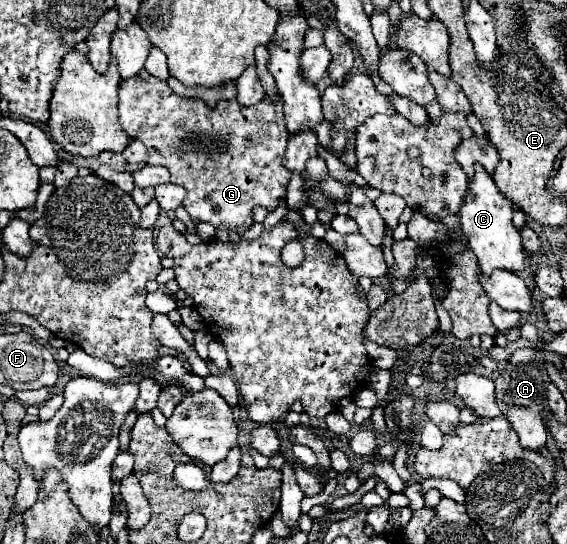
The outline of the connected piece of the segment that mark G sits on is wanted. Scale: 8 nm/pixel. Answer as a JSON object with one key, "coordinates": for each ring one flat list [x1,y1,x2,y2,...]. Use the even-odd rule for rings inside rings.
{"coordinates":[[134,77,134,79,126,79,120,83,120,103,118,103,118,115,120,115,120,123,122,123,122,129,132,137,132,139,138,139,146,145,148,149,148,163,150,165,164,165,168,171,170,171,170,183,176,183,176,185,182,185,188,193,188,197,184,197,184,209,188,211,188,215,196,221,196,223,212,223,214,227,220,227,222,223,226,225,226,229,230,233,238,233,238,229,248,229,254,221,252,221,252,209,256,205,264,205,268,211,272,211,272,207,276,207,278,199,280,197,286,197,286,187,288,187,288,181,290,181,290,171,282,165,282,157,284,157,284,151,286,151,286,141,288,141,288,133,286,133,286,127,284,127,284,113,282,113,282,103,276,101,272,103,272,99,264,99,260,101,258,105,254,107,244,107,240,105,236,99,232,101,220,101,216,103,216,107,208,107,204,101,200,99,184,99,184,97,178,97,166,81,158,79,158,77,150,77,150,79,140,79,140,77],[218,139,224,141,224,145,220,147,218,145]]}

